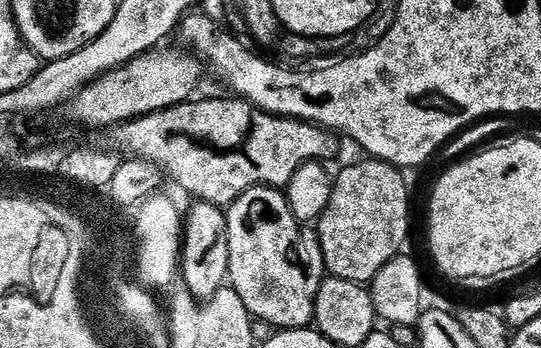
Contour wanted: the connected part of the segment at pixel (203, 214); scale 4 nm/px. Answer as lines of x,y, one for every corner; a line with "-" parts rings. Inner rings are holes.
195,201
184,218
181,247
182,282
198,302
209,300
227,283
229,268
228,221
223,209

